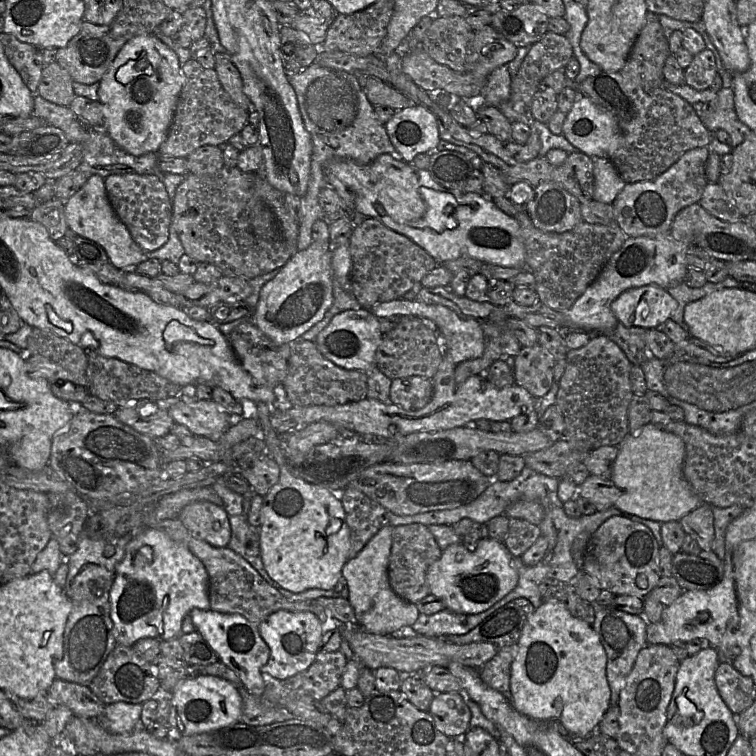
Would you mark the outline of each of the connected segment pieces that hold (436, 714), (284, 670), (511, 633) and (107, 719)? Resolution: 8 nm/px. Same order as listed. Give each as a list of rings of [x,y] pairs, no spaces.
[[[461,692],[435,693],[428,713],[437,728],[450,739],[462,739],[471,728],[471,712]]]
[[[279,610],[258,624],[258,629],[270,650],[269,660],[261,671],[276,679],[285,680],[305,671],[319,652],[323,628],[313,613]]]
[[[516,598],[490,614],[468,633],[440,639],[454,645],[491,643],[497,647],[515,646],[534,610],[529,600]]]
[[[116,702],[106,705],[104,713],[95,720],[111,733],[128,734],[140,721],[141,710],[142,704]]]

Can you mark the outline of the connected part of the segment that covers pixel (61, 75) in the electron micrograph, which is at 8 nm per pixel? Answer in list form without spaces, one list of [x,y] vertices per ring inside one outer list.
[[[56,61],[46,64],[37,93],[42,98],[60,106],[69,107],[75,98],[73,78]]]

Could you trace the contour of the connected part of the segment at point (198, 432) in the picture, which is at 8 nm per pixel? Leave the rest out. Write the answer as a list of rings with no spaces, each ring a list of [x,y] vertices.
[[[180,398],[170,408],[170,415],[175,423],[187,427],[194,436],[217,440],[229,427],[231,418],[225,409],[212,399]]]

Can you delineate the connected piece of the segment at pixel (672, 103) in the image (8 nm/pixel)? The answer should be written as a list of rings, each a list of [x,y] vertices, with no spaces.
[[[621,72],[591,76],[574,84],[579,95],[588,97],[597,106],[612,113],[619,126],[619,145],[610,155],[626,183],[649,181],[671,167],[681,156],[694,148],[707,147],[714,138],[695,109],[680,96],[665,89],[643,89],[626,81]]]

